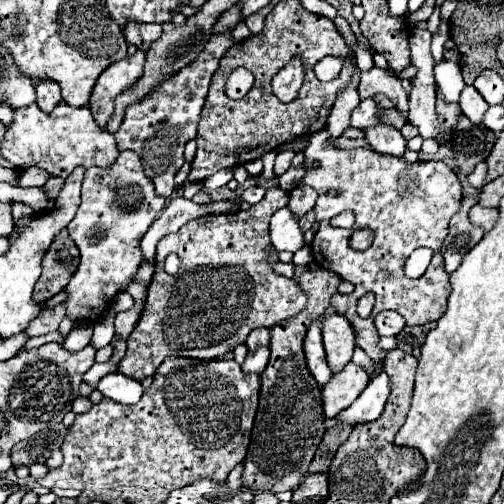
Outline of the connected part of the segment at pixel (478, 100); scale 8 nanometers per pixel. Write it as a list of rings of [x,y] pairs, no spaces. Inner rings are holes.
[[[465,86],[461,92],[461,100],[459,100],[461,112],[473,122],[479,124],[483,120],[483,114],[487,112],[489,104],[483,100],[483,96],[473,88],[473,86]]]

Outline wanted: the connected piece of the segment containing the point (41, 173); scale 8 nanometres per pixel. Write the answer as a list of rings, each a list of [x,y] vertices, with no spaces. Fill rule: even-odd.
[[[31,166],[31,168],[27,168],[27,170],[21,172],[19,186],[23,186],[23,188],[25,188],[25,186],[43,186],[43,184],[49,180],[49,176],[51,176],[51,174],[47,174],[45,170]]]

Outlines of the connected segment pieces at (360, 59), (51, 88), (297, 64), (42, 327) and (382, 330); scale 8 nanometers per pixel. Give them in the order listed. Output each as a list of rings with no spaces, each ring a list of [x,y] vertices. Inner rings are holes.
[[[357,44],[357,54],[355,54],[355,58],[357,58],[357,66],[359,66],[361,72],[367,72],[367,70],[373,68],[373,54],[371,54],[371,50],[369,50],[367,46]]]
[[[39,80],[37,82],[37,104],[39,108],[43,108],[45,112],[51,112],[51,108],[55,108],[55,104],[61,102],[61,90],[59,84],[53,80]]]
[[[293,56],[289,60],[287,66],[283,66],[283,70],[279,74],[273,76],[271,80],[271,86],[273,86],[273,94],[281,100],[281,102],[291,102],[295,100],[301,84],[303,84],[303,62],[299,56]],[[299,68],[299,72],[297,72]]]
[[[59,304],[59,306],[55,306],[53,310],[45,310],[45,312],[41,312],[41,314],[39,314],[39,316],[25,328],[25,334],[27,334],[29,338],[49,334],[49,332],[57,330],[57,326],[59,326],[61,320],[63,320],[63,306]]]
[[[383,310],[375,316],[375,326],[377,326],[379,336],[395,336],[395,332],[403,330],[405,320],[393,310]]]

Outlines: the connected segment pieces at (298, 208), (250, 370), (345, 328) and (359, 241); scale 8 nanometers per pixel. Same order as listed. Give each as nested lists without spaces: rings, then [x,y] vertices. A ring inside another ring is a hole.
[[[293,188],[289,194],[289,204],[287,208],[293,212],[295,218],[301,218],[303,214],[307,214],[317,200],[317,192],[313,188]]]
[[[257,348],[247,354],[245,362],[241,364],[245,374],[261,374],[269,362],[269,348]]]
[[[333,314],[323,322],[323,344],[327,352],[327,364],[333,374],[337,374],[353,356],[355,330],[345,316]]]
[[[359,230],[354,232],[350,238],[350,244],[355,250],[365,250],[371,246],[371,232],[367,230]]]

